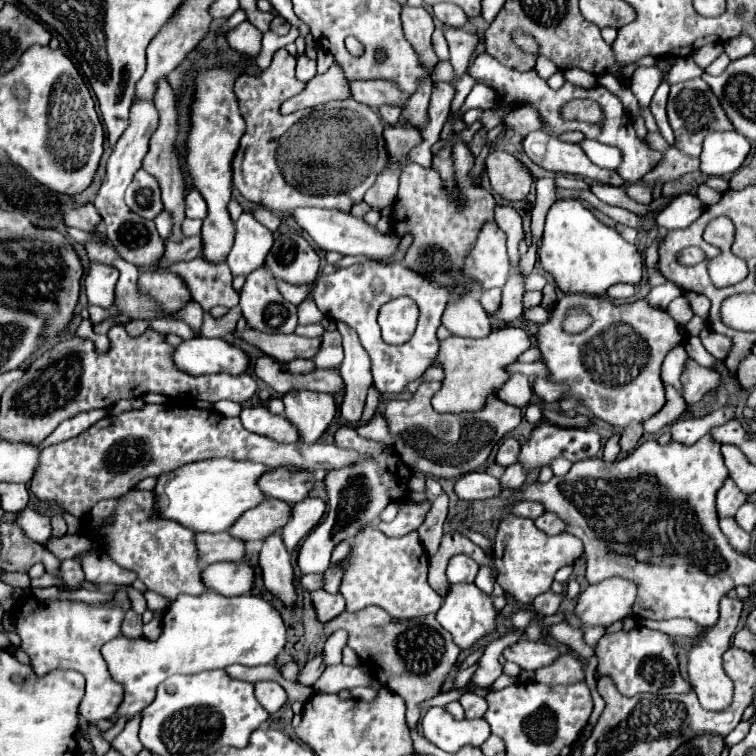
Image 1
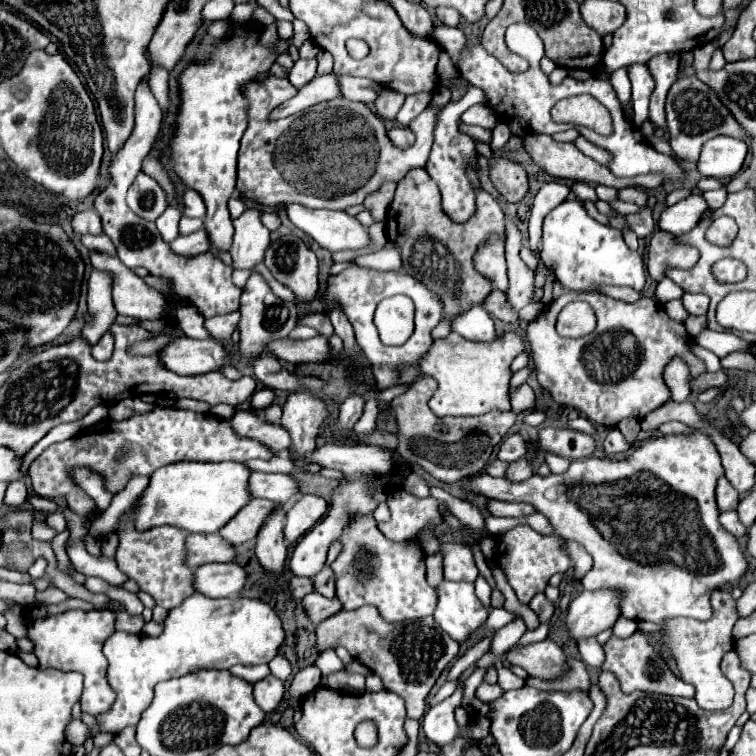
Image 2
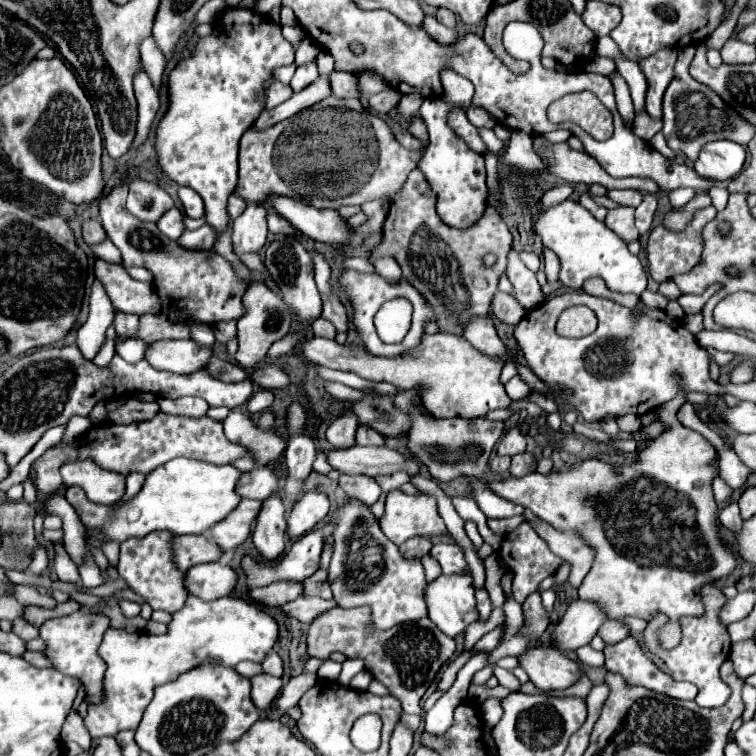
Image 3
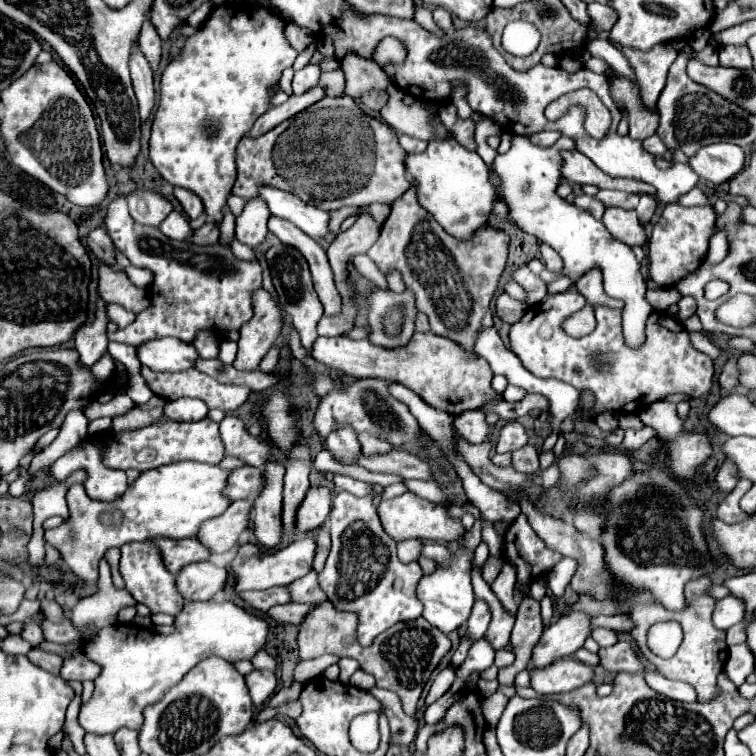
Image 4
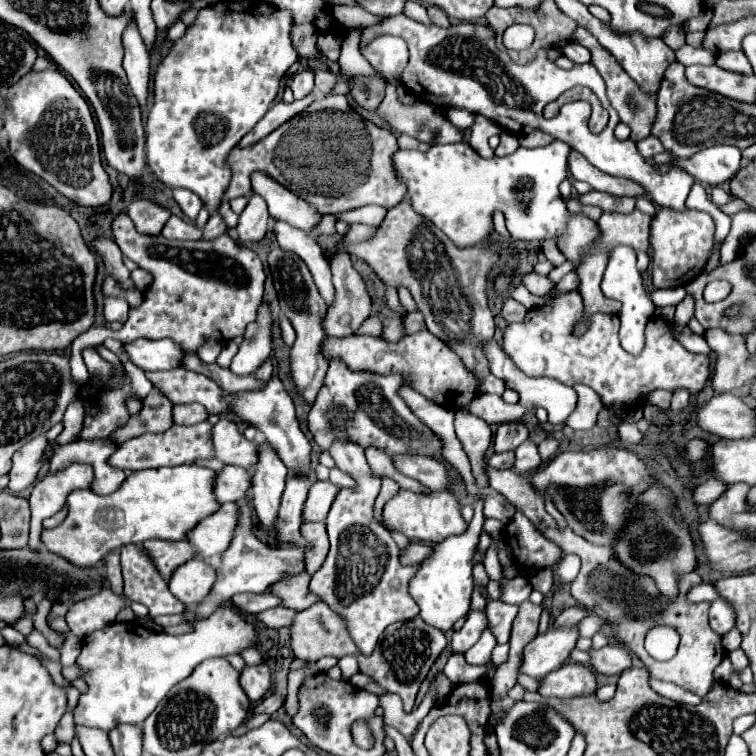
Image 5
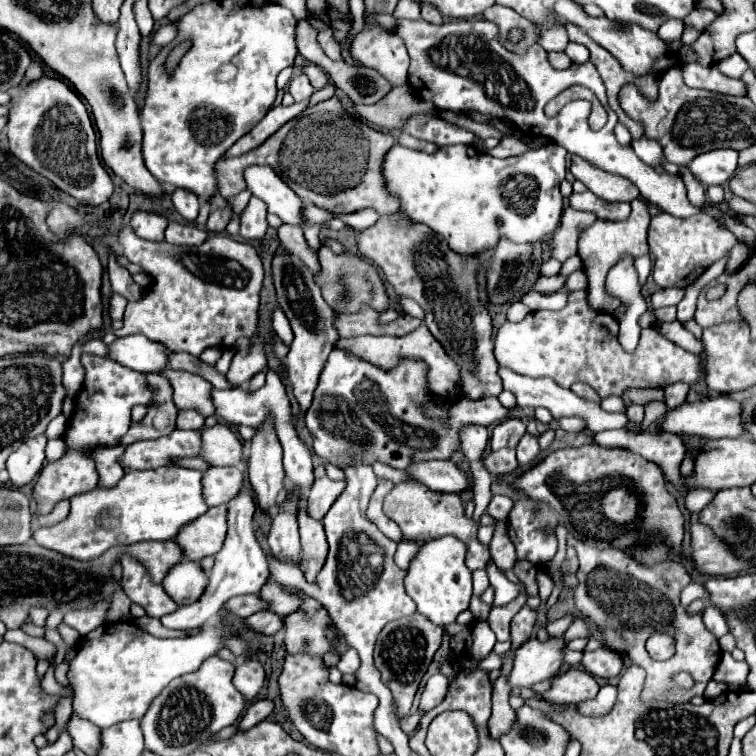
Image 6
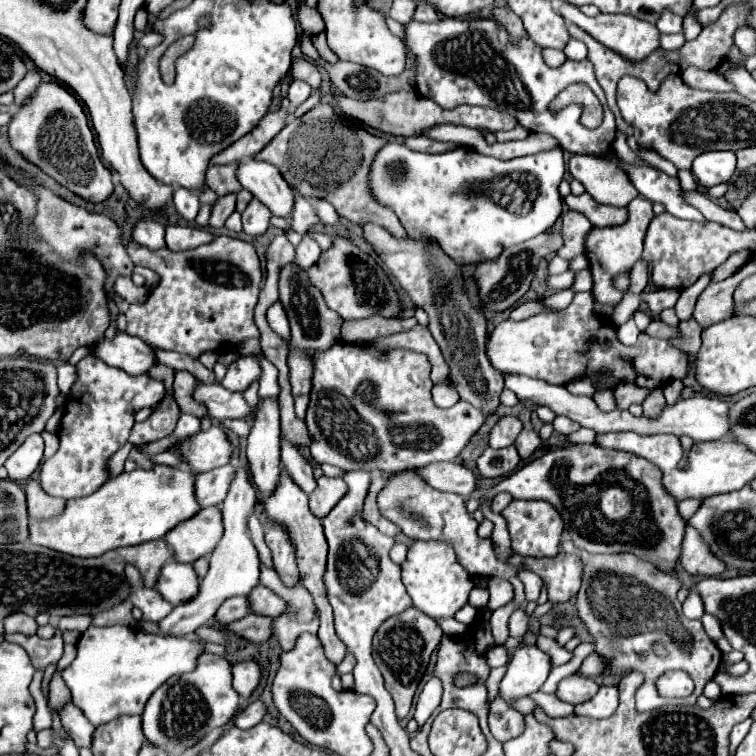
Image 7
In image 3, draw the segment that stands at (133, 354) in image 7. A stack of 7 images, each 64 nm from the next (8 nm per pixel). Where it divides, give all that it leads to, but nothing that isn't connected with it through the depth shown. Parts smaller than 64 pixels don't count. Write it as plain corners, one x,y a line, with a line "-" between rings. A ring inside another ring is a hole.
160,340
150,344
146,350
146,360
160,370
190,374
208,366
212,358
212,348
202,346
194,340

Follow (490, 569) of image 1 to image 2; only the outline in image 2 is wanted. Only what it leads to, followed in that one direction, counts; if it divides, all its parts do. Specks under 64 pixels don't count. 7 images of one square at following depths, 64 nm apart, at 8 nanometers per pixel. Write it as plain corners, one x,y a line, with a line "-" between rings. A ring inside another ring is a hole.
484,576
476,578
476,594
480,596
480,600
484,600
484,604
490,604
490,594
492,594
492,586
486,582

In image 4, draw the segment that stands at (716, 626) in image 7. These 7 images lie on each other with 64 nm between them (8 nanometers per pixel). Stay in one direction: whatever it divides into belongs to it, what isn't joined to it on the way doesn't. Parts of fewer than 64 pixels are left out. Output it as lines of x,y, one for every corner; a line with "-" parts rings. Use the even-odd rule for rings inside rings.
726,596
722,600
716,602
716,608
714,608
714,624
716,628
720,630
728,630
732,624
740,622
746,614
746,604
742,598
736,598
736,596

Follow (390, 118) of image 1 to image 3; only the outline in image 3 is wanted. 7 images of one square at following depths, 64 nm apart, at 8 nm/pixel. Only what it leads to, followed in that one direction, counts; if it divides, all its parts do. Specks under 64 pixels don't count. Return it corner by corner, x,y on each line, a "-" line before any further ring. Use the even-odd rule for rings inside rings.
386,88
386,90
382,90
382,92
374,94
374,96
370,96
368,102
370,102
370,106
372,106
376,112
388,114
388,112
400,102
400,92
392,90
392,88

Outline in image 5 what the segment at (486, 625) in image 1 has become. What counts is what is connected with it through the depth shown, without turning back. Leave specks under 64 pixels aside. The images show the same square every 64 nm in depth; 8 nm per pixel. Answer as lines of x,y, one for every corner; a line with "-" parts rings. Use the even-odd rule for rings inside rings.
480,500
474,502
474,520
468,524
466,532
460,536
450,536
448,540
434,546
434,554
420,564
420,572
412,578
410,596
420,606
420,616
434,628
448,632
460,618
470,612
470,598
474,590
472,582
472,556
482,534
484,514

